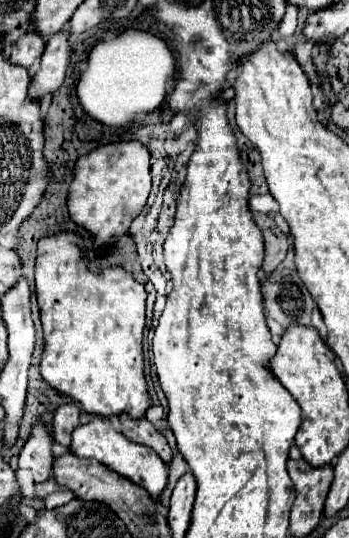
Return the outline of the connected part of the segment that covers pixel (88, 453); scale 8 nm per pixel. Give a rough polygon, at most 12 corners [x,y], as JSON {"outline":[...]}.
{"outline":[[101,419],[75,427],[69,451],[123,473],[153,499],[167,467]]}

